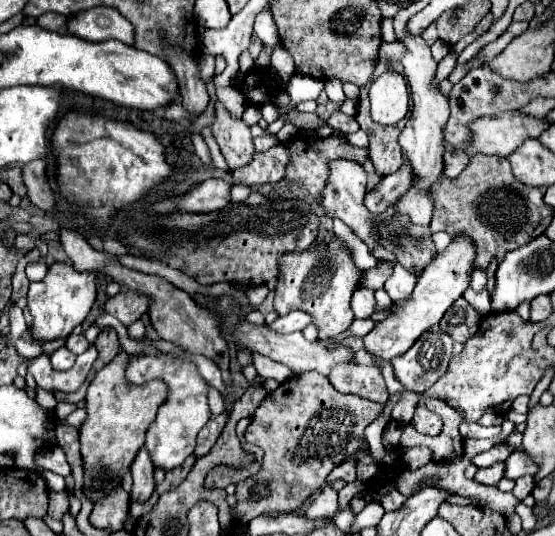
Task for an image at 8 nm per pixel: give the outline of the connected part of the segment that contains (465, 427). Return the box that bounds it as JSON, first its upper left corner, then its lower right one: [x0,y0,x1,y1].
[461,414,501,438]

